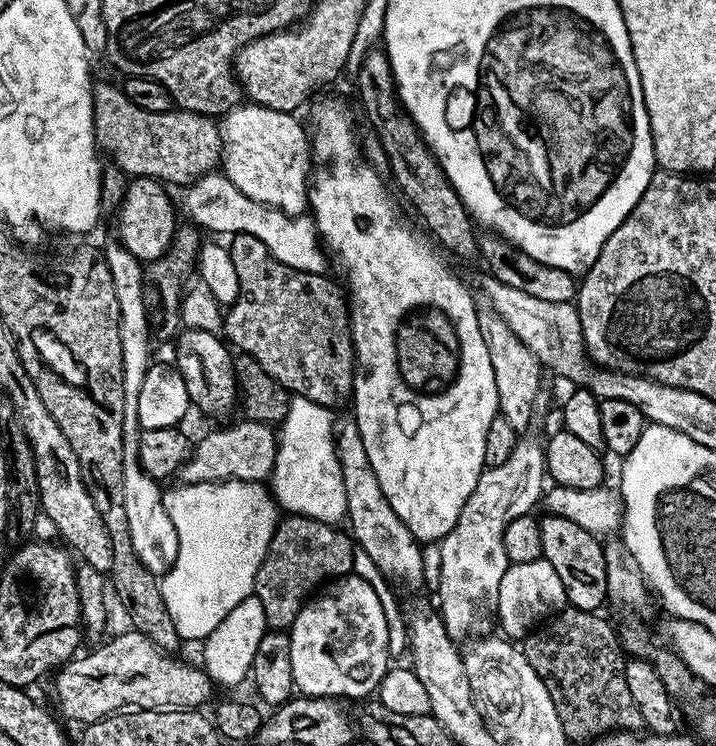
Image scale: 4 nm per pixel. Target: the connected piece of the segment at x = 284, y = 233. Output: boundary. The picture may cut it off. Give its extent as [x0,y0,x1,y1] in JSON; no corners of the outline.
[178,170,330,274]

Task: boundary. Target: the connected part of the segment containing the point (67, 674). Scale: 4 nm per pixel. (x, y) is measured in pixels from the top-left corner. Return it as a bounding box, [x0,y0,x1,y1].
[55,631,214,722]

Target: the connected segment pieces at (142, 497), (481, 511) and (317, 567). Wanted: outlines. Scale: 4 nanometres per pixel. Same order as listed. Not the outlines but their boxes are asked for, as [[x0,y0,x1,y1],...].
[[103,242,178,574],[438,438,546,642],[254,514,358,629]]

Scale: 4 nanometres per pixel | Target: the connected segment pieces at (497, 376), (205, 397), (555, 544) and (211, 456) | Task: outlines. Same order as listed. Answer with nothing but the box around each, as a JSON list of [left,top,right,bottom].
[[477,302,542,434],[174,328,237,416],[540,514,608,612],[178,418,278,484]]

